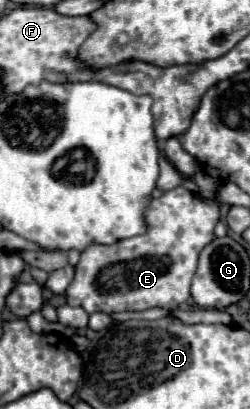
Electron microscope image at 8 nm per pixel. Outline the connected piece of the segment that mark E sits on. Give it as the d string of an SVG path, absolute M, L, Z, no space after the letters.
M177 186L165 192L161 198L153 198L147 210L147 226L149 230L137 238L121 240L113 246L89 246L89 250L81 252L81 260L75 266L75 278L65 292L69 306L81 306L85 312L123 312L123 310L147 310L153 306L161 306L167 310L183 304L191 294L189 286L197 270L199 252L215 238L213 228L219 222L219 204L207 204L193 192L183 186Z

